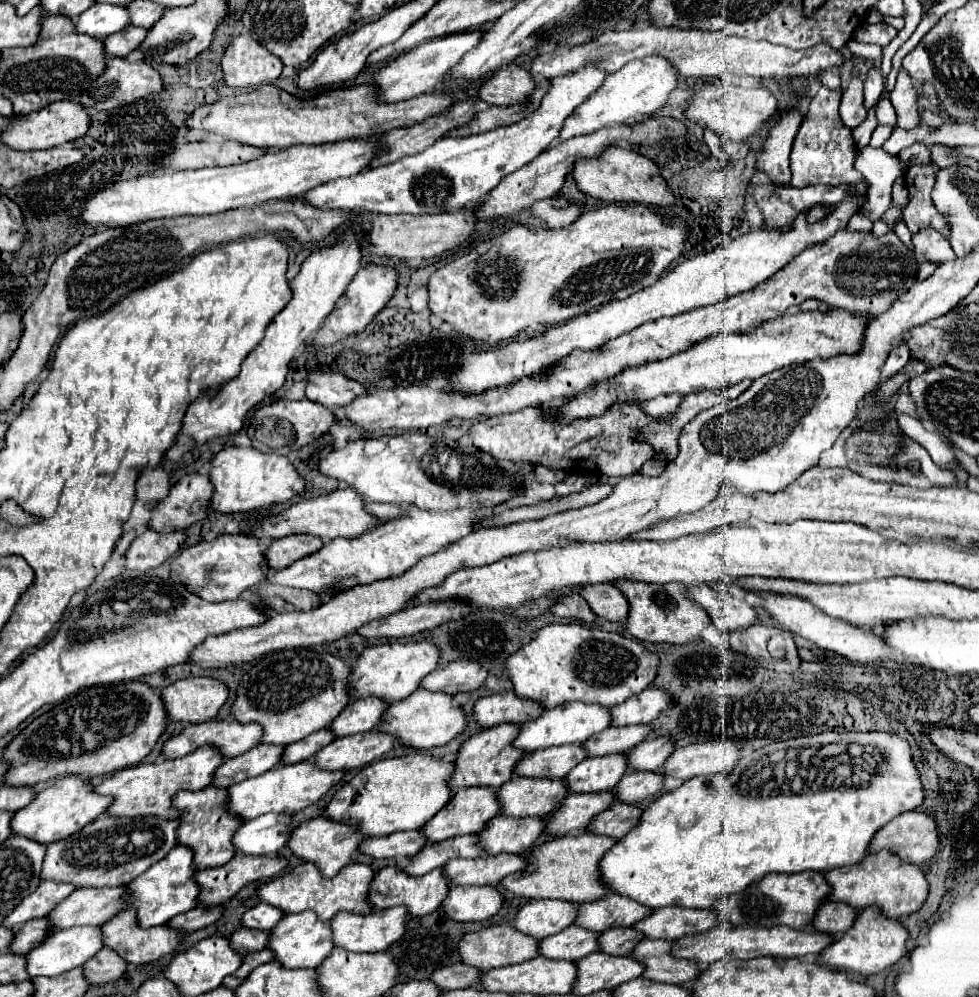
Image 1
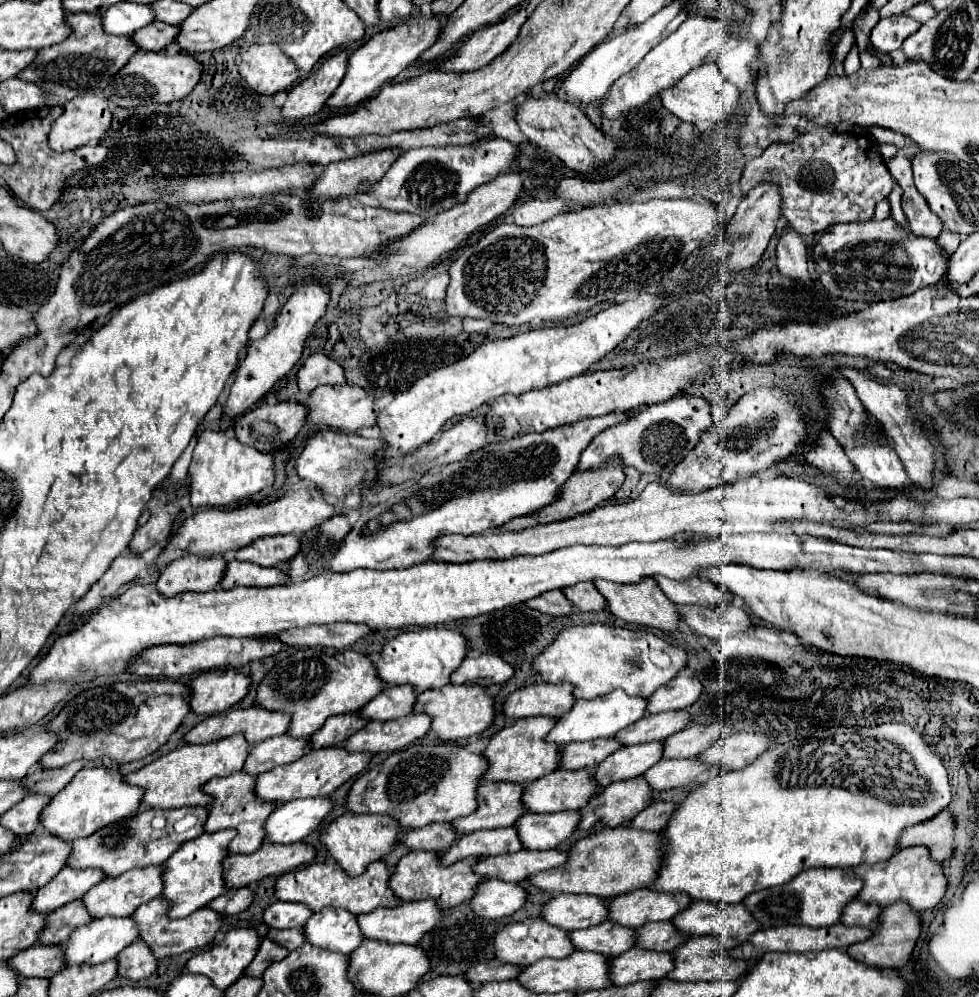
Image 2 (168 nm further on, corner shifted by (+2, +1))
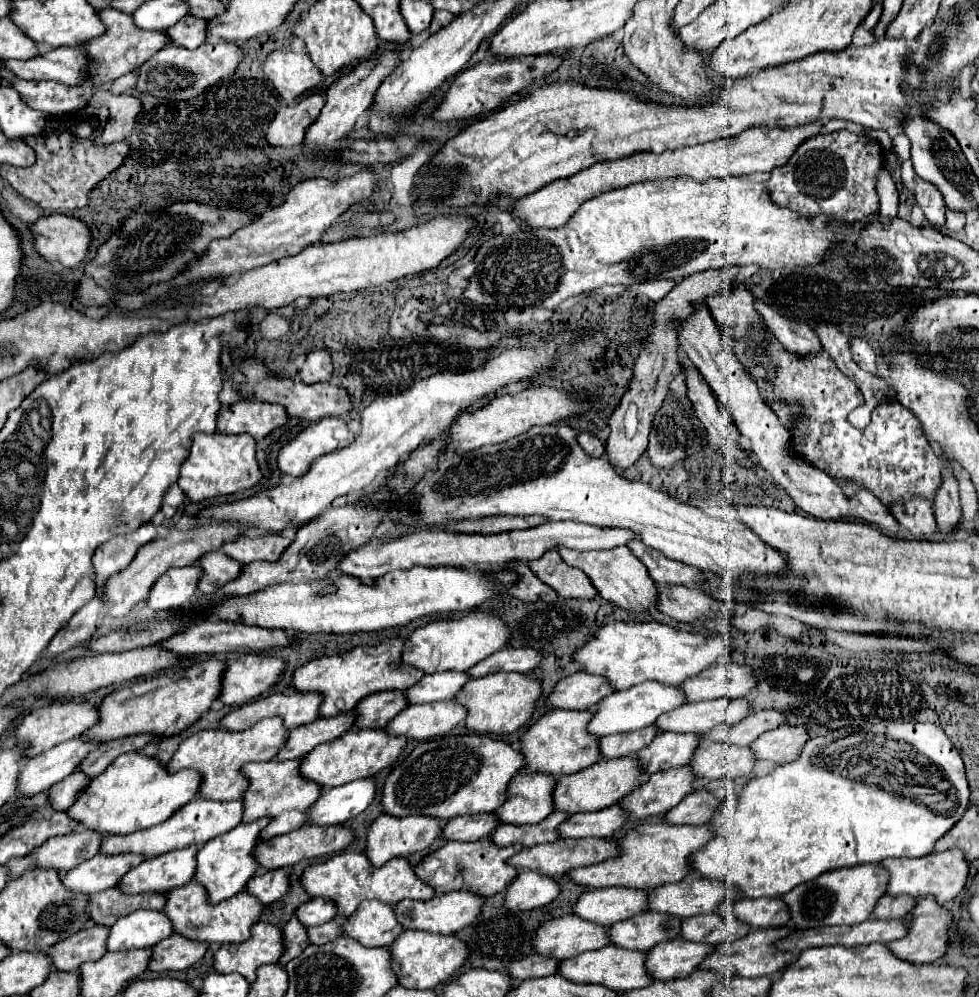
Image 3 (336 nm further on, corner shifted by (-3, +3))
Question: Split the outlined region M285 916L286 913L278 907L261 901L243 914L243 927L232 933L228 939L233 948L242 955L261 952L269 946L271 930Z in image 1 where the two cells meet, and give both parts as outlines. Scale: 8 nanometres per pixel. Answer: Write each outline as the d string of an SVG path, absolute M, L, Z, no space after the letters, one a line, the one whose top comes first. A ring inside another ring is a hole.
M261 901L243 914L242 925L255 930L271 931L285 916L286 913L279 910L278 907Z
M242 927L241 930L232 933L228 939L230 939L231 945L238 953L245 955L267 949L270 938L271 931L269 930Z

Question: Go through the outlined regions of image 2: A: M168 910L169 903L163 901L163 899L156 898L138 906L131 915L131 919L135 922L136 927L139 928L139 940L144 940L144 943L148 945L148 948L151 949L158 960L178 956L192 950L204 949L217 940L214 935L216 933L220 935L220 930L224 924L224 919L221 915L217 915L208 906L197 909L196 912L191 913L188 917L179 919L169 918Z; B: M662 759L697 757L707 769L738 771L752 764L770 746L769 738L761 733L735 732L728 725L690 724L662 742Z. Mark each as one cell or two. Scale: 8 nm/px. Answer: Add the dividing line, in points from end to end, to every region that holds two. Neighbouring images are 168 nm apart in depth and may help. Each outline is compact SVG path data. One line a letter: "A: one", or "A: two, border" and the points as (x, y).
A: one
B: two, border (734, 731), (710, 743), (697, 756)

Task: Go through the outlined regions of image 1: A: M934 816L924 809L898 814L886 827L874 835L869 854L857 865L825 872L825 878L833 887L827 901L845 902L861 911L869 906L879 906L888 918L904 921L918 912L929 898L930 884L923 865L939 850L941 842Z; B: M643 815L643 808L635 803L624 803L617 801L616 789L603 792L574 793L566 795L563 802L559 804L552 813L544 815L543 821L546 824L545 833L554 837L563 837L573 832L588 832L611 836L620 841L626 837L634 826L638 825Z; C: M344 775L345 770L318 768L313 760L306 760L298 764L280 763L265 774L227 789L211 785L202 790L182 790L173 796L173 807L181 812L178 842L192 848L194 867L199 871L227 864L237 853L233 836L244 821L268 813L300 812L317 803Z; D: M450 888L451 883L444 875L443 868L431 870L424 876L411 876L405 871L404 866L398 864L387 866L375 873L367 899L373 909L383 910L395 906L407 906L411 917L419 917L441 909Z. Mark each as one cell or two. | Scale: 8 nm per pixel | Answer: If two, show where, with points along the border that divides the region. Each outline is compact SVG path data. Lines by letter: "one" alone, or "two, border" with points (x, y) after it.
A: two, border (869, 853), (889, 848), (909, 863), (916, 863), (922, 867)
B: two, border (617, 801), (592, 819), (588, 826), (589, 830)
C: two, border (227, 788), (228, 808), (245, 820)
D: one

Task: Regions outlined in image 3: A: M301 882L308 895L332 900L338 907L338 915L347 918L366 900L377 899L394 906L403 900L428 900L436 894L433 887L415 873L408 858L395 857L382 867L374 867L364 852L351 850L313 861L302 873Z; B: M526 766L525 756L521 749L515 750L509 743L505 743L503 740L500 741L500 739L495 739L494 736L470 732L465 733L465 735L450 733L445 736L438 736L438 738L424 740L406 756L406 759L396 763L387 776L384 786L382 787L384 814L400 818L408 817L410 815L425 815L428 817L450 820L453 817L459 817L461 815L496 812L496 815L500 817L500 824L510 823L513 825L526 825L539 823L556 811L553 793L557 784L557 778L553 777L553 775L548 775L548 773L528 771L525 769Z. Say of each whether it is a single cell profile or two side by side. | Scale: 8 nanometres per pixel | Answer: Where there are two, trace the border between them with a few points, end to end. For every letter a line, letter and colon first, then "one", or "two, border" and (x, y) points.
A: one
B: two, border (524, 769), (521, 769), (509, 782), (506, 798), (496, 811)

